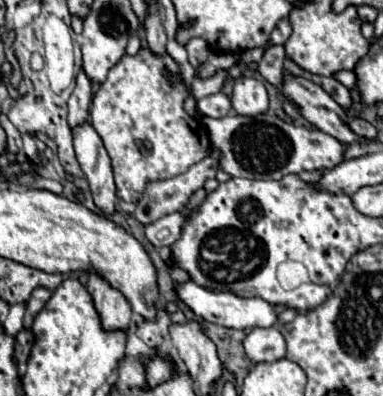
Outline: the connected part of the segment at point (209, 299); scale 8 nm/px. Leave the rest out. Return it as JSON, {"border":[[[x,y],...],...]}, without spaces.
{"border":[[[187,281],[183,285],[179,285],[179,299],[185,301],[191,311],[211,323],[223,325],[223,327],[233,327],[233,329],[247,329],[247,327],[273,327],[277,325],[277,313],[275,307],[271,303],[267,303],[261,297],[253,297],[253,299],[243,299],[235,293],[229,291],[209,291],[205,287],[195,285],[193,281]]]}

